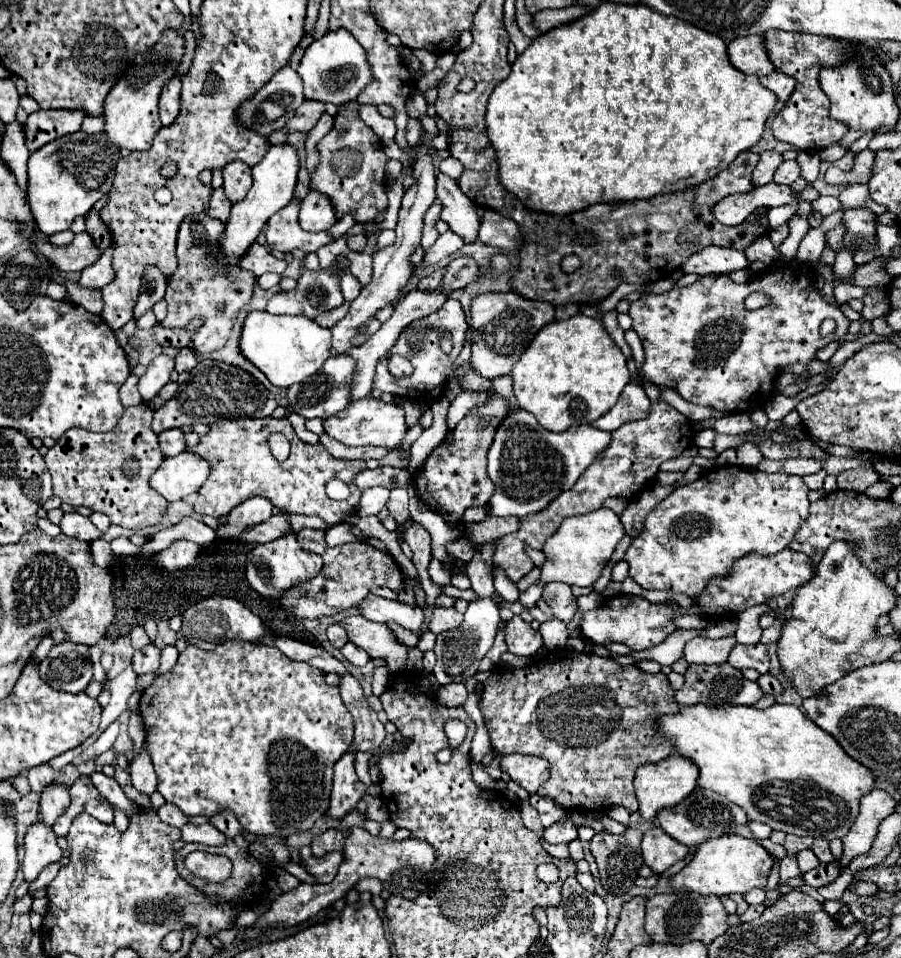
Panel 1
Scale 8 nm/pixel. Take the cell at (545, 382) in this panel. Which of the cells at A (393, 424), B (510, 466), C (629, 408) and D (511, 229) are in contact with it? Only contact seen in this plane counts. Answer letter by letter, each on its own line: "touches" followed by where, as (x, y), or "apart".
A: apart
B: touches (547, 428)
C: touches (614, 403)
D: apart

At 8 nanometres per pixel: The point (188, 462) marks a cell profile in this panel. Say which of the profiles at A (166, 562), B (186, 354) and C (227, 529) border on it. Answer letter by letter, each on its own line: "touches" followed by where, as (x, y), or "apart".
A: apart
B: apart
C: apart

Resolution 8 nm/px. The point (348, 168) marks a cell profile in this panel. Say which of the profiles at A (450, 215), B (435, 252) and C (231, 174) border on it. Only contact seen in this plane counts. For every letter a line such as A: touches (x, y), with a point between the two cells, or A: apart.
A: apart
B: apart
C: apart

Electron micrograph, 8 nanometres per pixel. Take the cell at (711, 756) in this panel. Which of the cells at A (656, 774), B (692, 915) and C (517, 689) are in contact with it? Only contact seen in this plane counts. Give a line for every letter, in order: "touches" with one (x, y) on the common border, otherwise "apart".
A: touches (692, 762)
B: apart
C: touches (661, 733)

